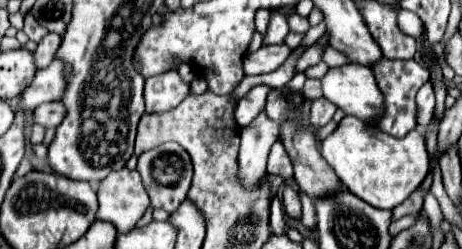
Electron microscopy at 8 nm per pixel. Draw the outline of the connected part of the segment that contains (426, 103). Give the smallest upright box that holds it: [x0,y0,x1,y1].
[416,83,434,129]

